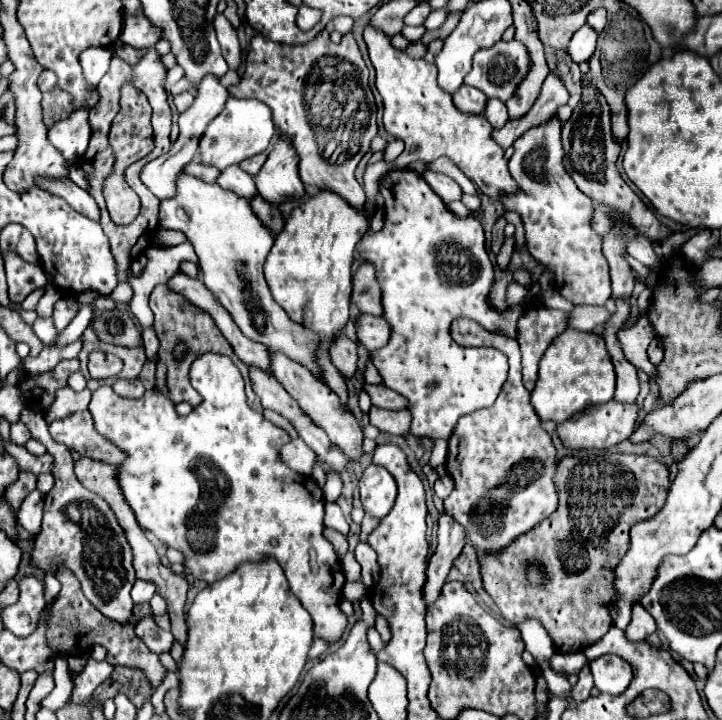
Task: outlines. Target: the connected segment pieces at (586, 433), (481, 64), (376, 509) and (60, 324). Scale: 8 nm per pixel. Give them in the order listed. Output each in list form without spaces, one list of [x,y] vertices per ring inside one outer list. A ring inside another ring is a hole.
[[[610,401],[610,403],[594,405],[594,407],[588,407],[584,411],[576,413],[568,421],[560,423],[556,427],[556,433],[562,441],[562,445],[568,449],[576,449],[576,451],[578,449],[610,449],[632,435],[636,415],[638,415],[638,405],[628,407],[628,405],[622,405],[616,401]]]
[[[500,41],[494,47],[478,51],[474,55],[472,71],[464,77],[464,83],[484,91],[486,97],[508,101],[514,95],[516,83],[520,83],[526,71],[526,47],[516,41]]]
[[[366,467],[360,479],[360,501],[368,517],[382,519],[396,499],[396,483],[392,475],[380,467]]]
[[[60,299],[56,305],[54,305],[54,323],[56,323],[56,329],[62,331],[72,319],[74,315],[78,313],[80,309],[80,303],[74,301],[74,299]]]

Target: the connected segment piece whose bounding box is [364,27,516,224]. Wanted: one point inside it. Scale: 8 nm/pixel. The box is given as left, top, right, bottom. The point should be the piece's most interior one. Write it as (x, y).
(415, 109)

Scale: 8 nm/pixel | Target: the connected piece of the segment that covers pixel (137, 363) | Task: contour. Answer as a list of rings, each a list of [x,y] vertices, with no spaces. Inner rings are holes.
[[[102,345],[104,351],[116,353],[122,361],[124,361],[124,369],[122,369],[122,379],[136,379],[146,363],[146,355],[144,355],[144,347],[138,345],[134,349],[126,349],[126,347],[114,347],[114,345]]]

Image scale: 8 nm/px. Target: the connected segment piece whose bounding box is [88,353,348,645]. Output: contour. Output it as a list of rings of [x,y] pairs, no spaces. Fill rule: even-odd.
[[[208,353],[208,355],[200,355],[192,367],[190,367],[190,383],[192,387],[202,395],[202,403],[188,415],[188,417],[180,417],[176,415],[174,411],[174,405],[172,401],[168,401],[160,391],[152,389],[152,391],[146,391],[144,397],[140,399],[124,399],[124,397],[118,397],[112,387],[100,387],[92,393],[92,401],[88,405],[92,417],[94,417],[94,425],[96,425],[96,431],[104,437],[108,437],[112,443],[116,443],[118,447],[122,447],[122,451],[128,455],[126,461],[122,461],[122,469],[118,471],[118,481],[120,481],[120,487],[124,491],[124,497],[128,501],[128,505],[134,509],[136,513],[136,519],[140,523],[142,529],[148,529],[152,531],[158,539],[162,539],[168,547],[174,547],[178,549],[182,555],[184,555],[184,565],[186,569],[196,577],[196,579],[202,579],[206,583],[214,583],[216,579],[224,579],[226,575],[234,573],[242,563],[262,563],[264,559],[276,559],[278,565],[284,569],[286,573],[286,579],[290,583],[290,589],[298,595],[298,599],[302,601],[302,605],[306,607],[306,611],[310,613],[312,621],[314,621],[314,637],[326,641],[328,645],[334,645],[342,635],[344,635],[344,629],[348,625],[348,619],[346,615],[340,611],[340,599],[342,599],[342,587],[346,583],[346,577],[342,573],[342,565],[340,565],[340,559],[334,551],[334,545],[322,535],[322,529],[324,529],[324,523],[322,523],[322,517],[324,517],[324,495],[322,495],[322,489],[316,485],[314,479],[308,479],[306,475],[300,475],[296,471],[292,471],[290,467],[286,467],[280,459],[278,459],[278,449],[290,441],[290,435],[276,427],[274,423],[266,421],[262,413],[256,413],[248,407],[246,403],[246,395],[244,395],[244,381],[242,381],[242,375],[238,371],[238,367],[232,363],[232,359],[224,357],[224,355],[216,355],[216,353]]]

